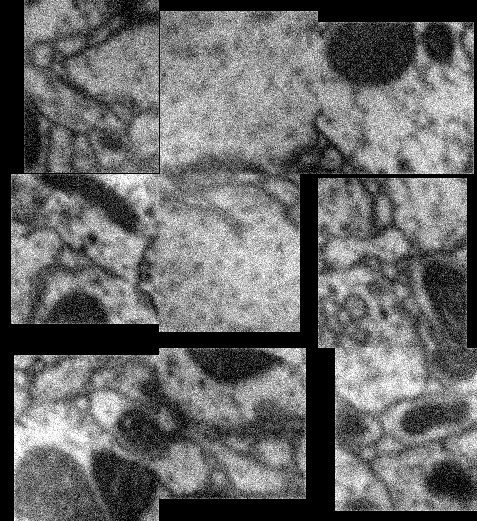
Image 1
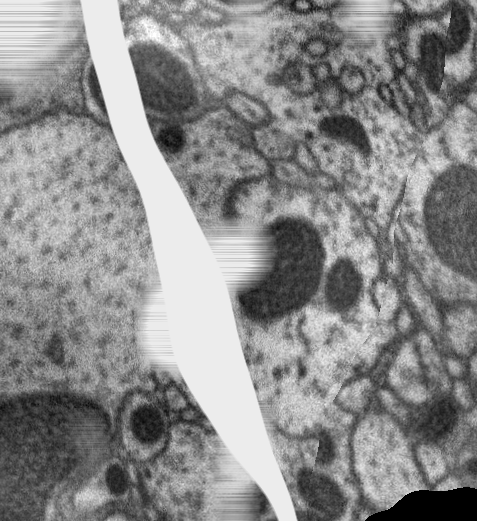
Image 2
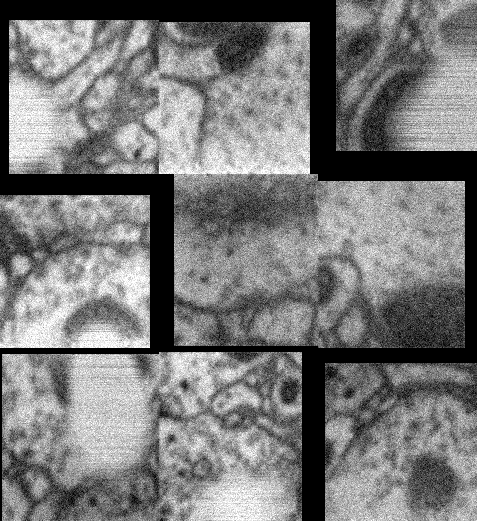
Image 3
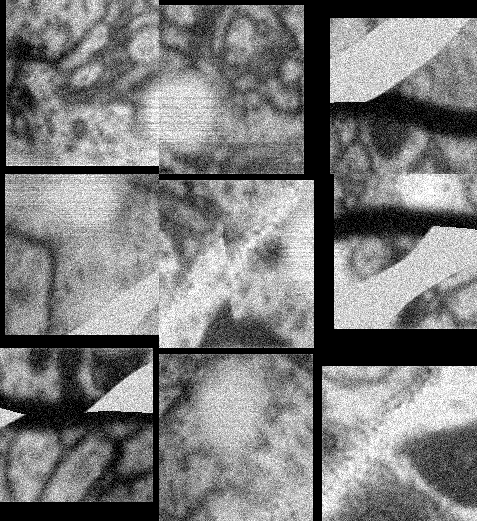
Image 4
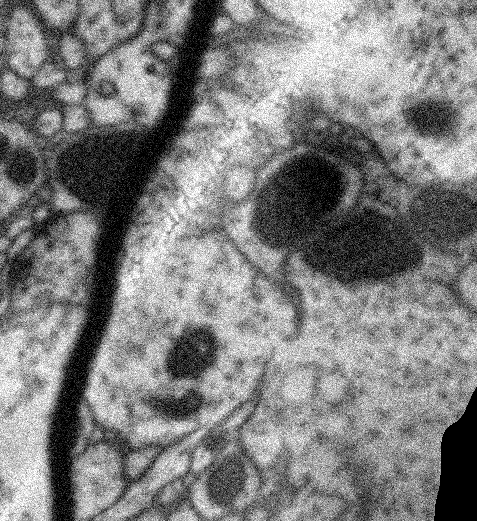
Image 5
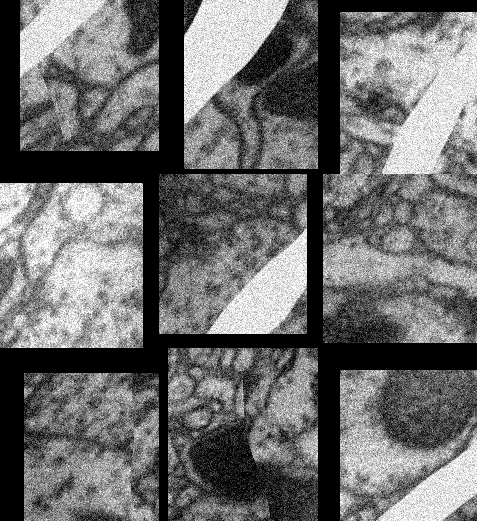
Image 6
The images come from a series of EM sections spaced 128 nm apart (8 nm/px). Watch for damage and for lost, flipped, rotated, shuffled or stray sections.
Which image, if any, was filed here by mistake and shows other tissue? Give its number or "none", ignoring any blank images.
none

